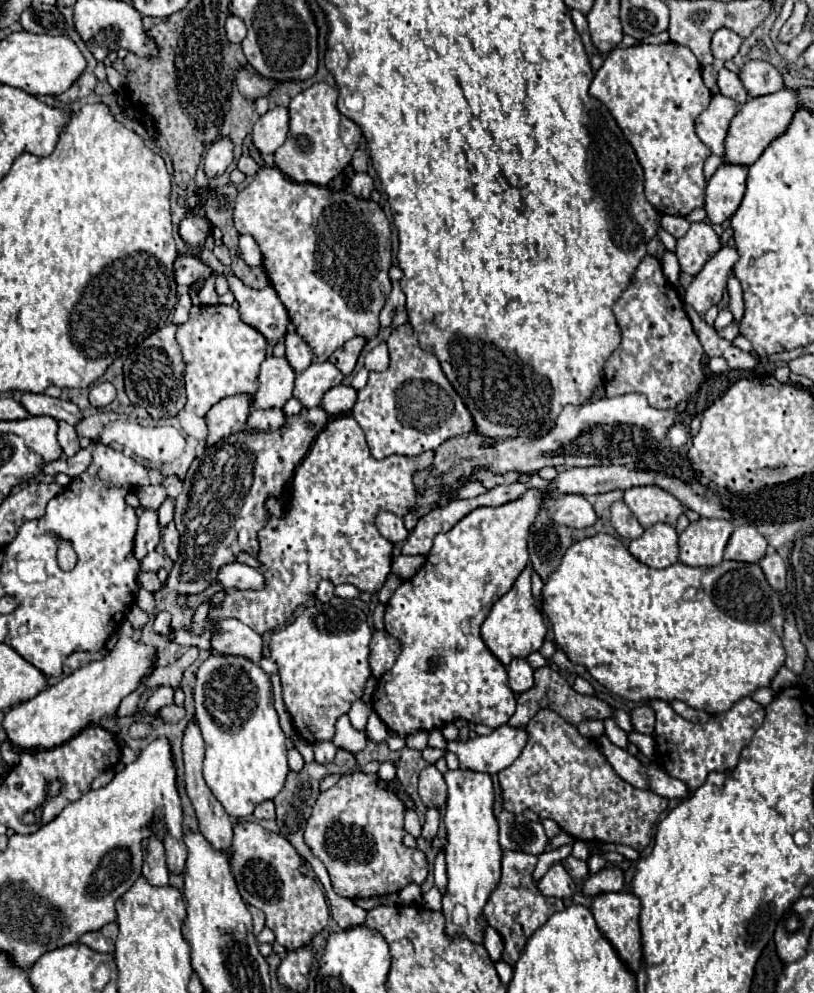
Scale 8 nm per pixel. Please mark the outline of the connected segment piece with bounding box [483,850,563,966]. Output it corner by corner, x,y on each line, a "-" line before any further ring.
505,850
503,852
503,874
501,880
497,884
497,888
491,892
487,904
485,904
485,918
487,922
501,934
503,942
505,942
505,952
503,952
503,960
507,964
515,964
519,958
519,952
523,950
527,938
539,928
543,926
555,912
563,910
563,902
557,898
547,898
537,890
537,884
531,878
531,872
537,864
537,856
533,854
525,854
525,852
513,852
513,850

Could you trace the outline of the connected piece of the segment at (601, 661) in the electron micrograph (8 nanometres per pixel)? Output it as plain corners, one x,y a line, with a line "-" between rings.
595,534
595,536
587,536
583,540
577,540
567,548
567,552
561,558
559,568
553,570
547,578
547,582
543,584
539,608
541,608
541,614
547,618
547,622
551,624
553,642
565,652
565,656
573,664
585,666
589,670
589,674
601,686
605,686
613,694
627,698
631,702
643,702
643,700
673,702
673,700
681,700
695,710
705,710
709,714
717,714
717,712
729,710
739,698
753,694
757,688
769,686
771,678
775,676
775,670
779,670
785,662
785,648
783,648
785,618
783,618
781,596
771,590
771,586
767,584
759,564
723,560
715,568
693,568
693,566
677,562
675,566
669,566
665,570
655,570
655,568
649,568
647,564
639,562
619,538
613,538
609,534

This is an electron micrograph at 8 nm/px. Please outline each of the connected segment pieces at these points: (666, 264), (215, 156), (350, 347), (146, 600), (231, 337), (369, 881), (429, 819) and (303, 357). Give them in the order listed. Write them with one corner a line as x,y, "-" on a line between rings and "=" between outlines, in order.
665,250
661,262
663,262
663,272
665,272
667,280
671,284
677,284
677,278
679,278
679,262
677,262
675,254
671,250
=
221,136
211,144
205,156
205,174
209,178
221,176
231,162
233,162
233,140
229,136
=
355,336
355,338
351,338
345,346
341,346
339,350
335,350
335,354
331,354
329,360
331,360
335,366
339,366
339,370
343,370
345,376
349,376
349,374
353,372
355,364
357,364
357,358
359,358
365,342
367,342
367,340
365,340
363,336
=
137,578
137,606
139,606
141,610
145,610
145,612
149,614
149,620
153,622
153,612
155,612
155,598
153,598
149,592
145,592
145,590
141,588
141,582
139,582
139,578
=
193,306
189,320
177,330
177,342
187,364
185,410
205,416
221,398
259,390
259,366
265,360
267,340
259,330
245,324
233,306
=
355,770
353,774
341,776
333,788
319,794
313,806
313,814
305,826
305,844
325,864
333,890
339,896
345,896
351,900
385,896
385,894
401,892
409,882
421,884
427,878
425,854
419,852
417,848
405,848
401,842
405,834
403,816
405,816
403,802
393,790
389,790
381,782
379,774
365,774
361,770
=
429,808
425,814
425,824
423,824
423,838
427,842
431,842
437,836
437,828
439,828
439,812
435,808
=
289,332
285,336
285,358
291,362
291,366
297,372
303,372
311,362
313,362
313,348
297,334
297,332

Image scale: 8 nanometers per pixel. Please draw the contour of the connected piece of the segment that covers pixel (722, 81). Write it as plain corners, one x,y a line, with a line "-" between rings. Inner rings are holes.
719,70
719,78
717,78
717,86
721,90
723,96
733,98
737,104
747,102
747,90
741,86
741,80
737,74
729,72
729,70

